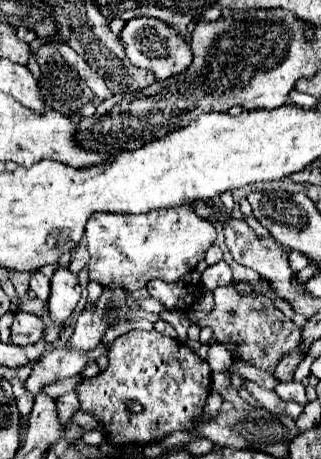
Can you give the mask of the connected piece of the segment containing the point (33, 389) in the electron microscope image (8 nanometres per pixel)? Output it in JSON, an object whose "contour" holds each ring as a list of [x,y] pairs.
{"contour":[[[97,346],[95,350],[91,350],[87,354],[77,352],[77,350],[69,350],[69,348],[49,350],[33,364],[29,378],[25,380],[25,388],[33,396],[37,396],[37,394],[41,394],[41,390],[47,384],[79,374],[87,366],[89,360],[95,360],[105,352],[107,352],[107,348],[103,348],[103,346]]]}

